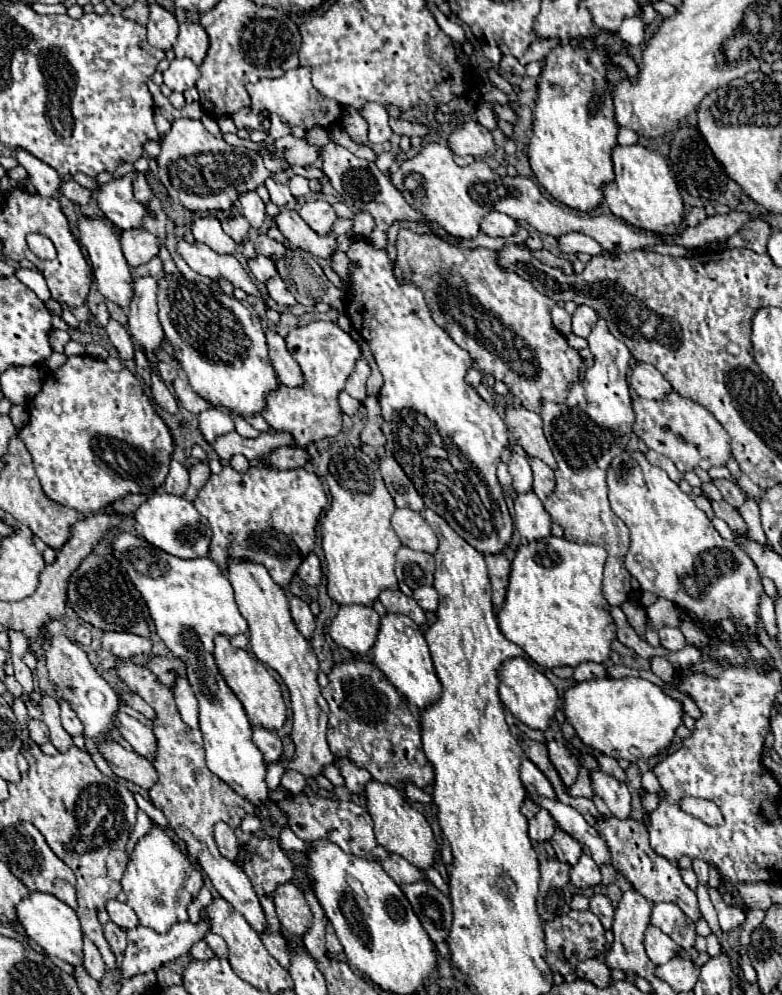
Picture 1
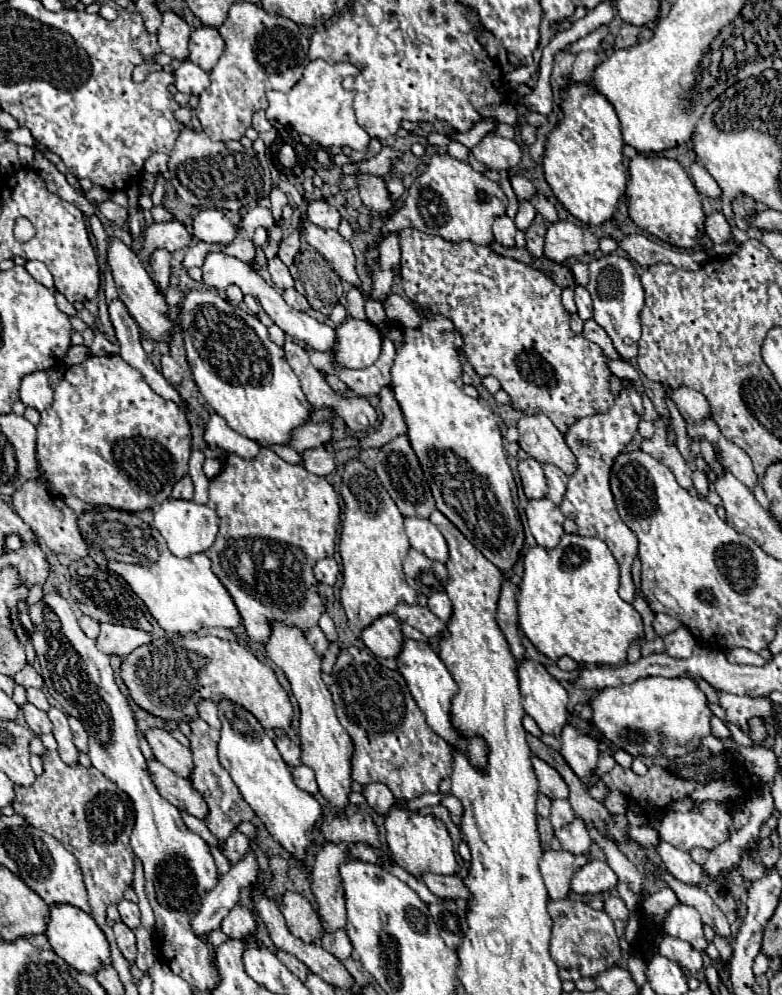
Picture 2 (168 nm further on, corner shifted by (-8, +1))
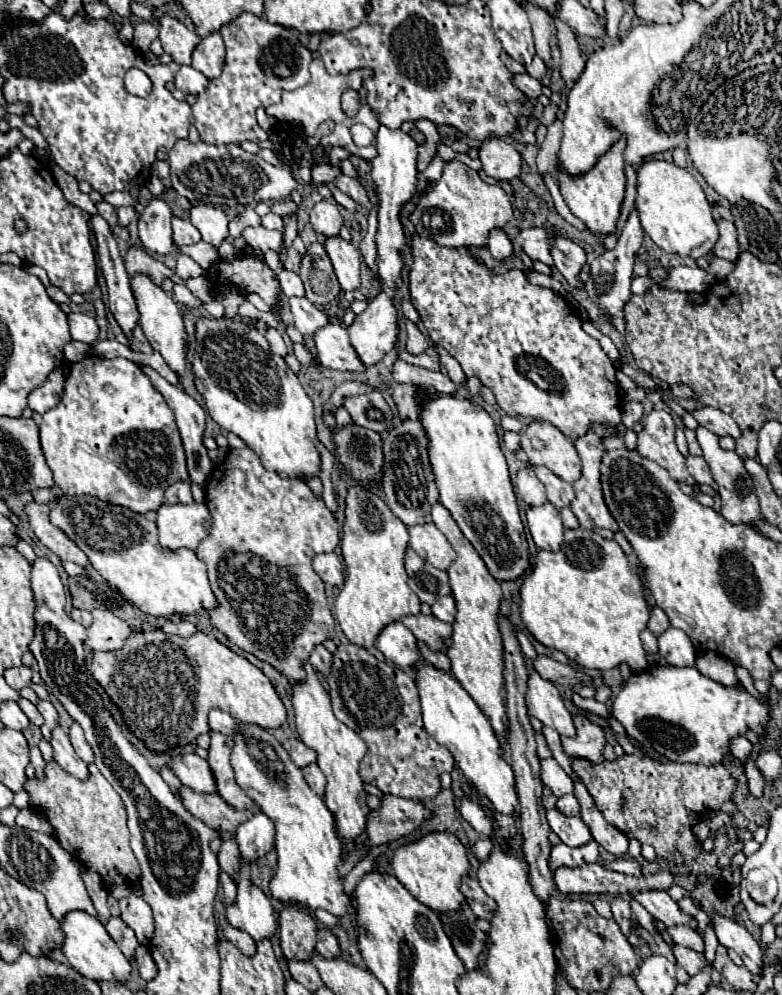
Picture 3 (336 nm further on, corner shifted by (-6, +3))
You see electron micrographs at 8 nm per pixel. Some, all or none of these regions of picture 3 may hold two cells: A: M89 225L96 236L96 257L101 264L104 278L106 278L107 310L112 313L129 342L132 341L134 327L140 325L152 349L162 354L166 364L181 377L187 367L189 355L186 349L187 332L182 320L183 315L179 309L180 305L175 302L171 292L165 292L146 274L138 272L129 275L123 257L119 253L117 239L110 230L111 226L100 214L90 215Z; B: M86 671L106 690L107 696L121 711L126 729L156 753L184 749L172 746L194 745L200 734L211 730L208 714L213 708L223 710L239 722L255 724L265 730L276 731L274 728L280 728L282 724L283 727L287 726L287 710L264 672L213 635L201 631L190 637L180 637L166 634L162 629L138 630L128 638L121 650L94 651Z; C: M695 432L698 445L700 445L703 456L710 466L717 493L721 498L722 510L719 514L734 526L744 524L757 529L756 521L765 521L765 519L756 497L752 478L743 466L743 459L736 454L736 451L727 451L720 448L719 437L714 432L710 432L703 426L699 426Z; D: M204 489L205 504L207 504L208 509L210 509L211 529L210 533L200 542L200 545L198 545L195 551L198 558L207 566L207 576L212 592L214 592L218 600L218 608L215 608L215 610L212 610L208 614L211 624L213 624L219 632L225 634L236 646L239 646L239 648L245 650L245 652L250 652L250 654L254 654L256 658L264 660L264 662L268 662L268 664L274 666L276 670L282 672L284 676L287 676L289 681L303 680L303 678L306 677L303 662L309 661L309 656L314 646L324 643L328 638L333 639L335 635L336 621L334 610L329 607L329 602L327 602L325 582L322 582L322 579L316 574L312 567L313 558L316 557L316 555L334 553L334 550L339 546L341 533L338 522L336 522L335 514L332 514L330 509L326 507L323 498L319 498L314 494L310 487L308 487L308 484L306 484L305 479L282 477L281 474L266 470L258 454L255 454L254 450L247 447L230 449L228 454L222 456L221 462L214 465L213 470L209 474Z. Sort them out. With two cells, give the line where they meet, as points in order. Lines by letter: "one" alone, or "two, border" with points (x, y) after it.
A: two, border (130, 275), (130, 292), (135, 300), (139, 324)
B: one
C: one
D: one

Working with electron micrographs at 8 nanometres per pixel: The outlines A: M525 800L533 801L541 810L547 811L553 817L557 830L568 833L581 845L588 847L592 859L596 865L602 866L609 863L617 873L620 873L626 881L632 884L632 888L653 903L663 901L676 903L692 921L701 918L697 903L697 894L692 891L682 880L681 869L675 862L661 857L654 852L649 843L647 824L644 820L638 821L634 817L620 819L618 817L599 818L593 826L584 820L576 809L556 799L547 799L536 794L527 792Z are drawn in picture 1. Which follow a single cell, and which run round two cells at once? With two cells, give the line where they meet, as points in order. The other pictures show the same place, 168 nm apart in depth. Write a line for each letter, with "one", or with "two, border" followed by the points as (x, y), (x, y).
A: two, border (593, 826), (605, 842), (611, 863)

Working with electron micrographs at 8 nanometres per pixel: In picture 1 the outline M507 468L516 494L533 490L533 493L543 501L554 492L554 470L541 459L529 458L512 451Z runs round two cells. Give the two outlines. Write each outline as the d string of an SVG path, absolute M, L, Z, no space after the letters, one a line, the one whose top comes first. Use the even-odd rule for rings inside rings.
M512 451L507 468L516 494L528 493L528 491L532 490L533 471L530 466L529 457Z
M529 458L529 461L533 471L533 493L543 501L554 492L554 470L548 467L541 459Z

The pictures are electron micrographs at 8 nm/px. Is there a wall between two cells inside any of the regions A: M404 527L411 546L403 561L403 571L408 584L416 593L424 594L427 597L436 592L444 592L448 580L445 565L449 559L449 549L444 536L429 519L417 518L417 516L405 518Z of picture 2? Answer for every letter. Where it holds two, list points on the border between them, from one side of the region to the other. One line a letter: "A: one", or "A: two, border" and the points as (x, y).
A: two, border (411, 549), (421, 551), (431, 559), (445, 564)

